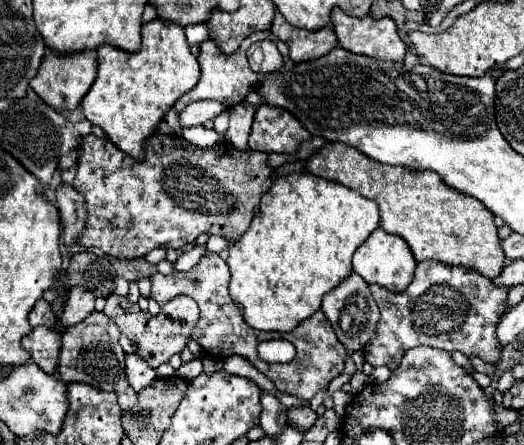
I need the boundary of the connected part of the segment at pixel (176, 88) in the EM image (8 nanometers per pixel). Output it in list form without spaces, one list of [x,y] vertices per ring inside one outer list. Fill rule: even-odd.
[[[154,18],[142,26],[142,48],[138,52],[126,52],[110,44],[98,46],[98,76],[90,86],[88,94],[82,98],[82,112],[94,126],[100,126],[120,150],[124,150],[130,156],[136,156],[136,160],[142,160],[144,140],[156,132],[158,122],[162,120],[166,110],[184,92],[194,88],[198,78],[200,78],[200,66],[196,56],[190,52],[184,28],[172,24],[170,20]]]

